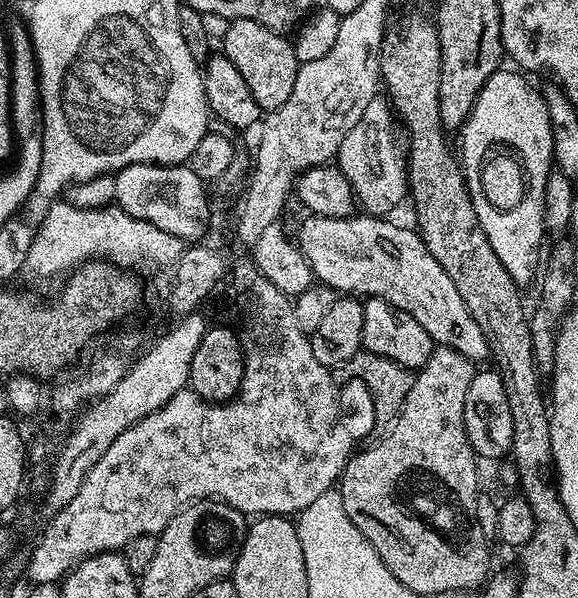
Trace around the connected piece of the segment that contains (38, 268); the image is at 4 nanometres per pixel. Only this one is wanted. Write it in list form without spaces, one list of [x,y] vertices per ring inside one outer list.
[[[59,200],[51,204],[34,232],[25,269],[31,270],[38,278],[54,278],[91,260],[111,260],[120,268],[130,268],[134,263],[138,266],[169,267],[177,263],[183,253],[184,242],[181,239],[152,223],[134,219],[117,204],[85,210],[74,207],[67,200]]]

